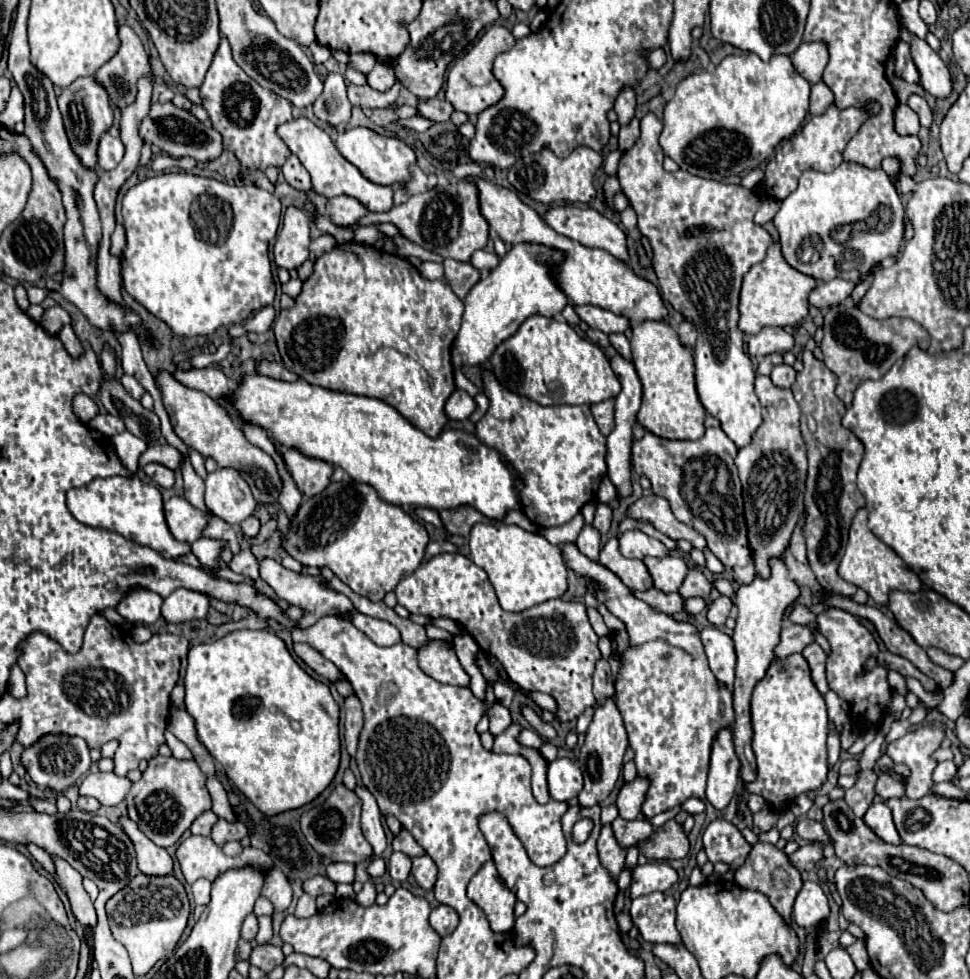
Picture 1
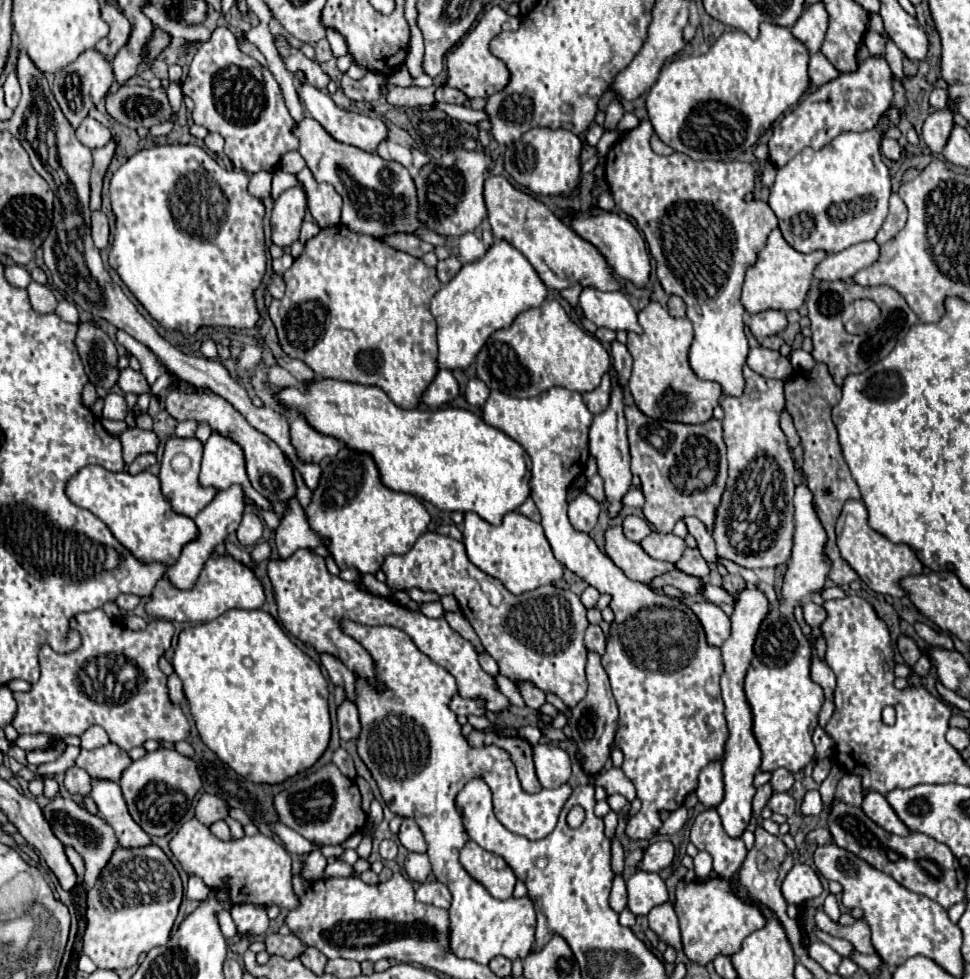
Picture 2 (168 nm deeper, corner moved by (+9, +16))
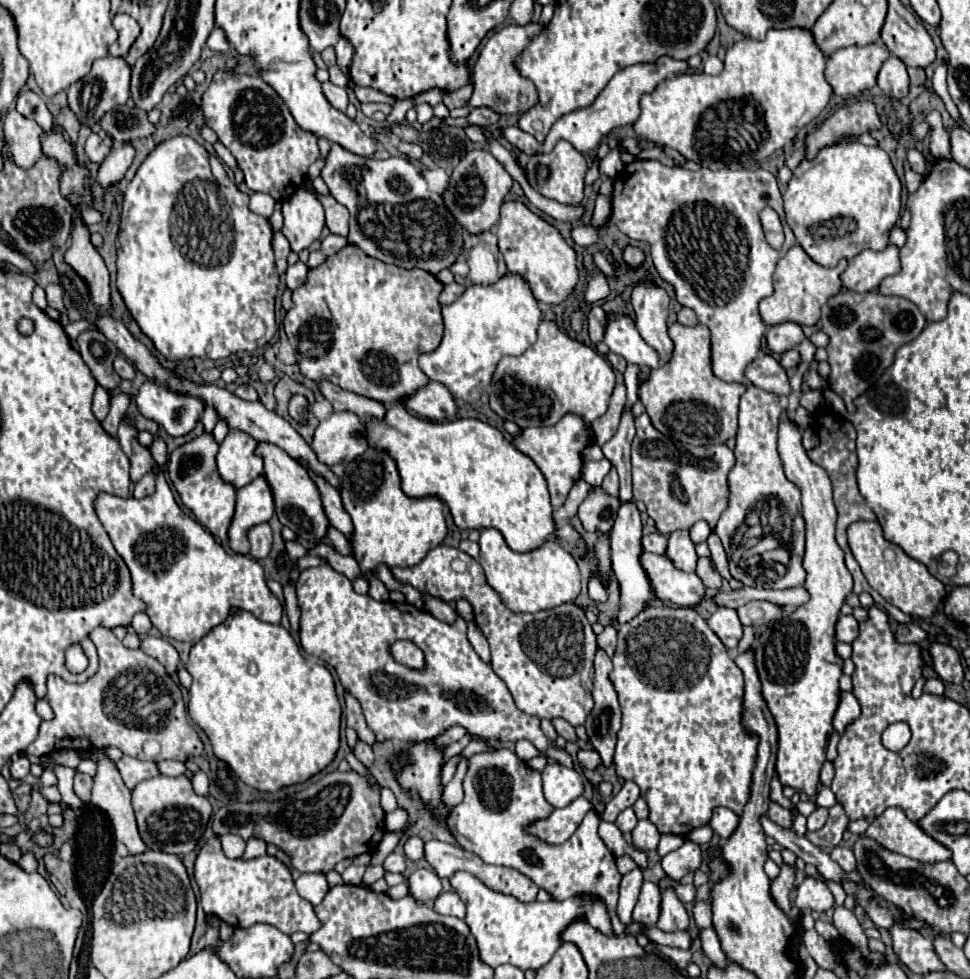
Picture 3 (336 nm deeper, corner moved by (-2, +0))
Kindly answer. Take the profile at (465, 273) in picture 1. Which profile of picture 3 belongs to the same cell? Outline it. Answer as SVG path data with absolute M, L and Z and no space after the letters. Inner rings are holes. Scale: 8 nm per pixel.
M451 282L445 286L445 290L441 292L439 296L439 302L445 306L445 304L451 304L455 298L459 298L461 294L465 292L465 286L463 284L457 284L457 282Z

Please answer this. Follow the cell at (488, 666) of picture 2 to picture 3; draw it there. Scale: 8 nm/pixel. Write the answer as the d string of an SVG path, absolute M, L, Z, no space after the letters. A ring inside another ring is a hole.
M469 622L469 626L467 626L467 638L469 638L469 642L473 644L473 648L475 648L475 652L479 654L479 658L483 660L483 662L487 662L487 664L491 664L491 654L489 654L489 644L487 644L487 640L485 640L485 636L479 632L479 628L473 624L473 622Z

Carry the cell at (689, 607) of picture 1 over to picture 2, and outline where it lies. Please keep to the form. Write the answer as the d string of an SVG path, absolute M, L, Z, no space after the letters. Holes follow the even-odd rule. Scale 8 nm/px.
M704 584L704 592L702 592L710 602L714 604L734 604L736 602L736 596L732 592L728 592L726 588L722 586L710 586L710 584Z

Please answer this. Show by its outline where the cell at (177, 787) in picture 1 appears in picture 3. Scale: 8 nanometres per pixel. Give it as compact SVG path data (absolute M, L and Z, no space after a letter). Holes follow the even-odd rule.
M161 774L137 784L133 790L133 810L139 824L139 834L147 848L177 856L189 854L195 848L211 816L211 804L207 796L195 794L191 780L185 774L177 778Z

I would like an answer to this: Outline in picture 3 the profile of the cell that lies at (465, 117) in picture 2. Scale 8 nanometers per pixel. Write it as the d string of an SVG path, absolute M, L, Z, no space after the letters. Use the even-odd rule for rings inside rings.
M661 56L655 62L635 64L635 66L629 66L629 68L619 70L591 106L581 108L581 110L575 110L575 112L569 112L563 118L559 118L553 124L553 128L547 134L547 140L543 144L539 144L531 134L521 132L517 126L505 126L505 128L501 128L501 134L513 146L517 146L519 150L523 150L523 152L527 152L531 156L537 154L537 152L549 152L557 144L557 140L571 142L579 152L591 152L591 150L595 150L599 146L601 138L607 136L613 128L629 126L629 124L635 124L639 120L639 116L641 116L641 104L639 104L641 102L641 96L655 92L655 88L665 78L669 78L671 74L683 74L687 68L689 68L689 64L685 60L675 60L671 56Z

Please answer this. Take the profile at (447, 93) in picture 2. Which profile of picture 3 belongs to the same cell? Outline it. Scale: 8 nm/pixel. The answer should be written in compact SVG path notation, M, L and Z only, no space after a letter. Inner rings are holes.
M471 108L469 116L467 116L469 124L477 124L481 128L495 126L497 120L499 120L499 114L495 114L491 108Z

